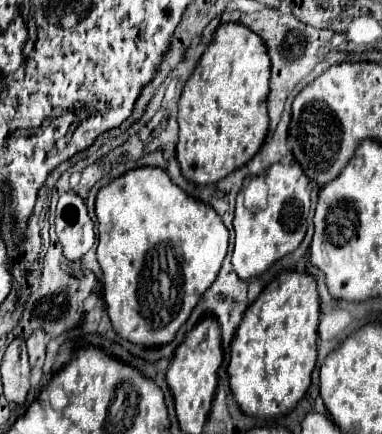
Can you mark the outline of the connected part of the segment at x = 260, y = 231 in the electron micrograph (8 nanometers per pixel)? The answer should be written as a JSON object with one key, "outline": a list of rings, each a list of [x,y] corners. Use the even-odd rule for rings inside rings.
{"outline":[[[298,162],[272,164],[266,170],[264,180],[268,184],[268,206],[264,210],[244,208],[242,192],[236,198],[236,216],[234,216],[236,246],[232,266],[240,280],[248,280],[252,276],[262,274],[276,260],[294,252],[306,234],[306,220],[310,212],[310,178],[304,174],[302,166]]]}

